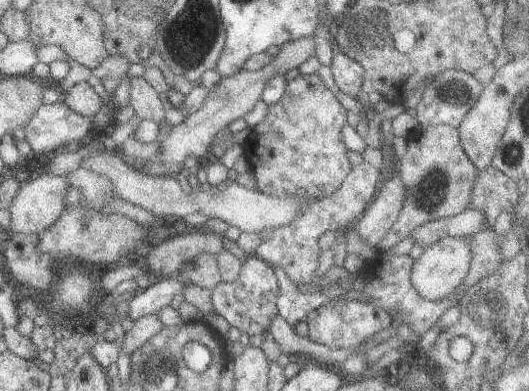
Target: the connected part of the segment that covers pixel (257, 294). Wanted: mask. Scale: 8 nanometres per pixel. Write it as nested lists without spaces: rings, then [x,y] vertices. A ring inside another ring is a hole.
[[[251,255],[245,258],[232,282],[219,282],[211,290],[211,305],[215,315],[223,317],[230,327],[252,336],[264,333],[270,321],[277,317],[277,295],[277,277],[273,268]]]

